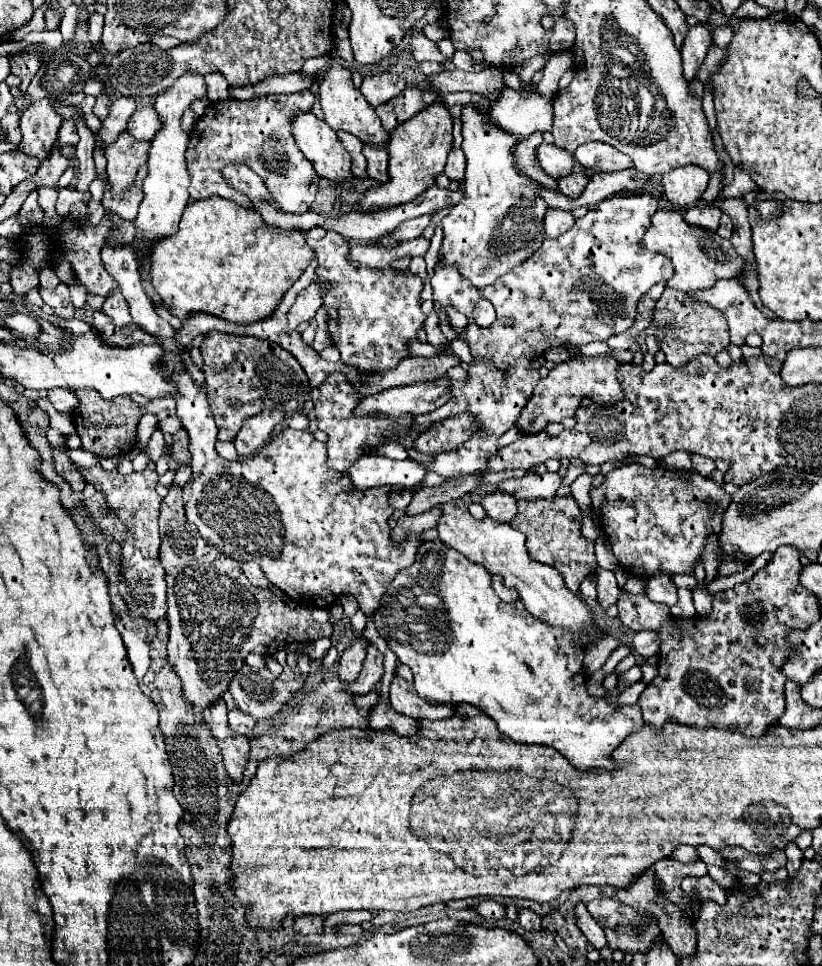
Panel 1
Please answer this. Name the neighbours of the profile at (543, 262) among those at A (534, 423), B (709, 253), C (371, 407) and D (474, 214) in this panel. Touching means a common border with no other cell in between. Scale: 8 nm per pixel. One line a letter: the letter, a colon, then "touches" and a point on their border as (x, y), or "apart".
A: touches (526, 401)
B: touches (656, 251)
C: touches (437, 408)
D: touches (496, 279)

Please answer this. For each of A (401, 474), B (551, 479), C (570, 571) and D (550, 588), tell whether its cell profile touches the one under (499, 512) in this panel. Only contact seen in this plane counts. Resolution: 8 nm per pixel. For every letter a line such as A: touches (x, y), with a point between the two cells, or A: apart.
A: apart
B: touches (508, 494)
C: touches (515, 512)
D: touches (497, 520)

